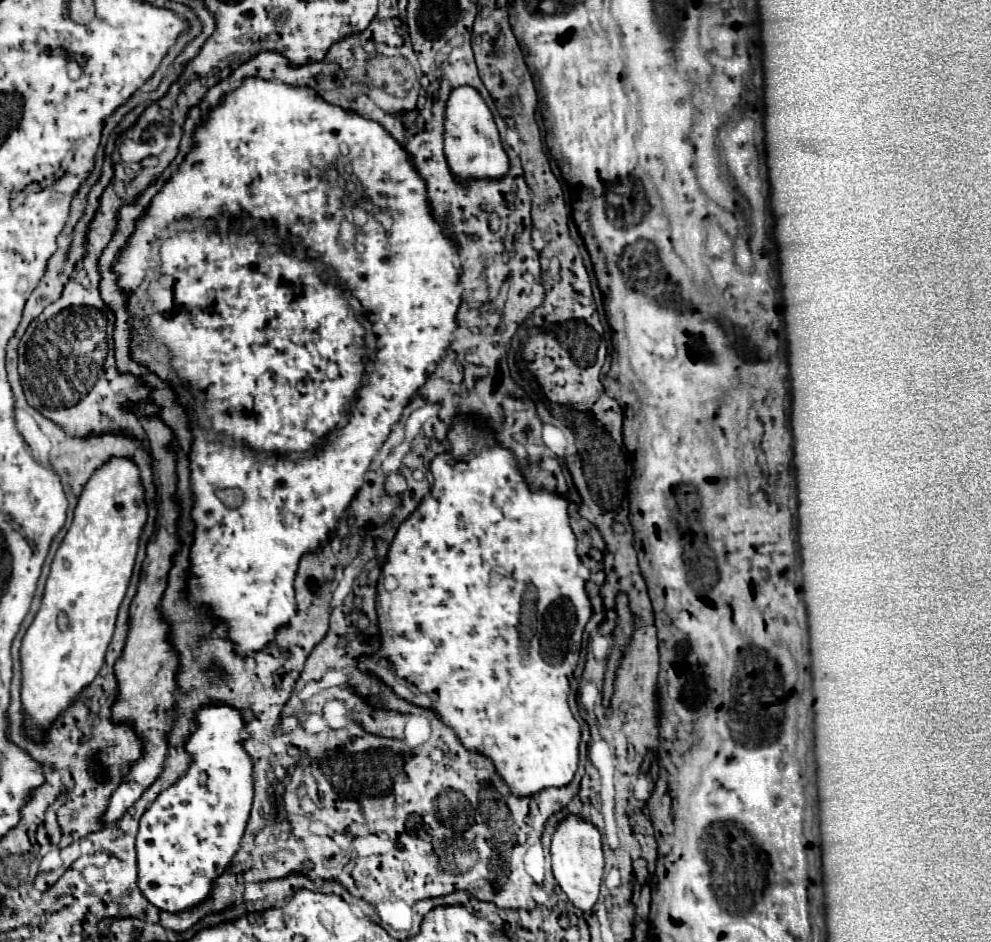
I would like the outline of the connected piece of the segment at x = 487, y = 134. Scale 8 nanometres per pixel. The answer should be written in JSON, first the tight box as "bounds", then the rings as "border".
{"bounds":[444,87,508,179],"border":[[[458,87],[452,91],[446,107],[446,133],[444,133],[444,153],[448,159],[448,165],[452,173],[460,179],[472,179],[472,177],[488,177],[488,179],[500,179],[508,173],[508,155],[502,147],[496,123],[492,119],[490,109],[482,101],[476,89],[472,87]]]}

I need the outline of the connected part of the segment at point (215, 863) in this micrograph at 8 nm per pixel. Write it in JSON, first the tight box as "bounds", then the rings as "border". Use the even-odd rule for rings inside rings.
{"bounds":[136,705,254,913],"border":[[[202,705],[194,715],[194,731],[184,743],[184,749],[188,749],[190,767],[174,785],[164,789],[140,817],[136,835],[138,887],[144,897],[162,911],[182,913],[204,901],[212,891],[212,881],[224,873],[240,847],[254,797],[252,759],[242,745],[244,727],[244,711],[232,705]]]}

